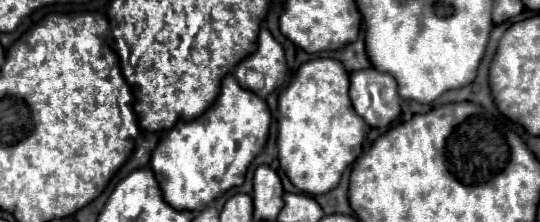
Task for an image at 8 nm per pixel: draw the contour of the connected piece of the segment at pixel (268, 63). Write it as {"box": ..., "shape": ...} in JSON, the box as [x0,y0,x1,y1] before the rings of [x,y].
{"box":[235,28,287,98],"shape":[[[261,28],[259,34],[259,46],[257,52],[253,52],[251,56],[247,56],[235,70],[235,76],[239,80],[241,86],[245,86],[245,72],[247,70],[257,70],[265,76],[265,88],[261,92],[261,96],[265,98],[269,92],[273,92],[275,88],[279,88],[285,80],[285,72],[287,72],[287,62],[285,62],[285,54],[281,44],[271,36],[271,32],[267,28]]]}

